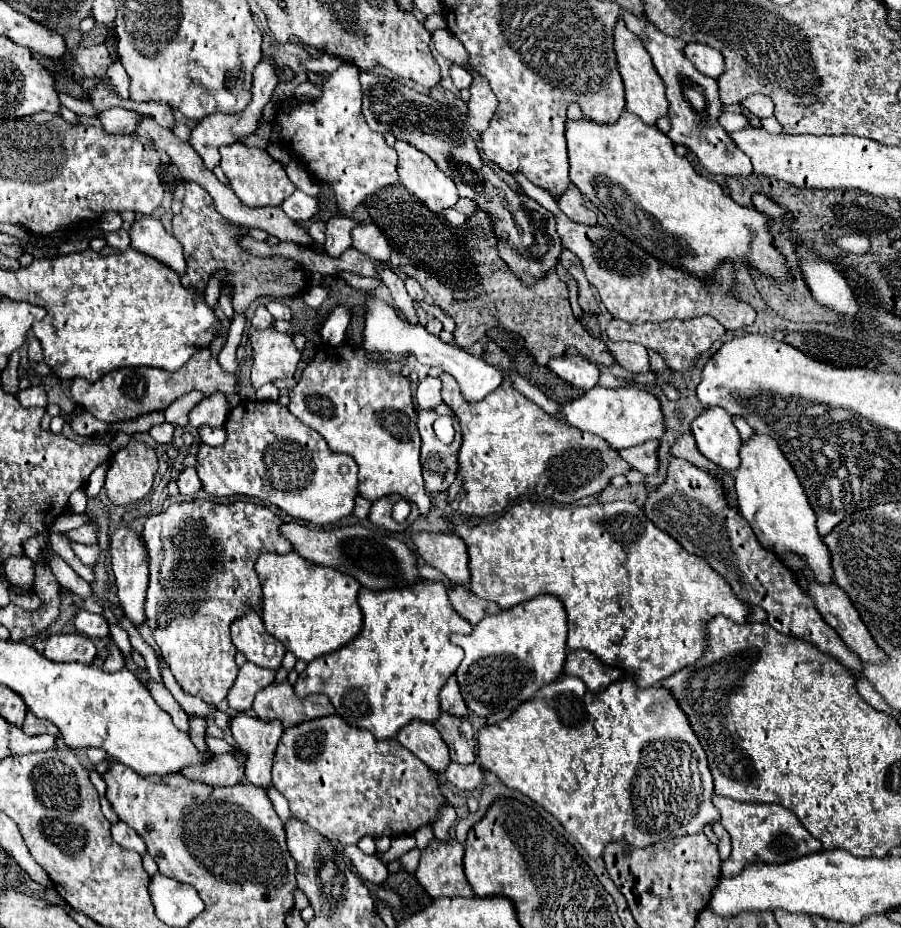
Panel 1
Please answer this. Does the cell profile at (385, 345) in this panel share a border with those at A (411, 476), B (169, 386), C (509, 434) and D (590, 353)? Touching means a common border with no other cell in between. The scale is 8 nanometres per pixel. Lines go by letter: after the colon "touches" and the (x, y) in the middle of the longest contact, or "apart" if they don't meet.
A: touches (366, 354)
B: apart
C: touches (485, 395)
D: touches (460, 346)

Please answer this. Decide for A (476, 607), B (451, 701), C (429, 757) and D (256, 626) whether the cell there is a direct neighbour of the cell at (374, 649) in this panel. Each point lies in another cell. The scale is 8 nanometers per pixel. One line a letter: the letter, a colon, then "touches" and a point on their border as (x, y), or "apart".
A: touches (456, 610)
B: touches (441, 689)
C: touches (411, 721)
D: apart

